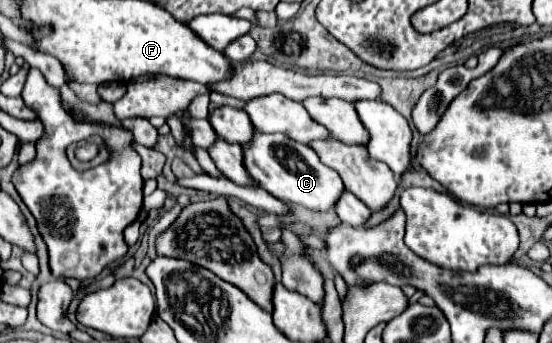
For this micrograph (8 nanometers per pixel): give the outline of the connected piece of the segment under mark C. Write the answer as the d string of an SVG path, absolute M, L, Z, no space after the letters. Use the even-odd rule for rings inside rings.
M257 133L251 147L243 147L243 155L245 155L245 167L249 175L253 175L253 179L265 191L269 191L273 197L281 201L325 213L337 205L339 197L345 191L345 185L337 175L337 171L323 165L311 147L291 141L285 135ZM271 151L275 153L271 155Z

